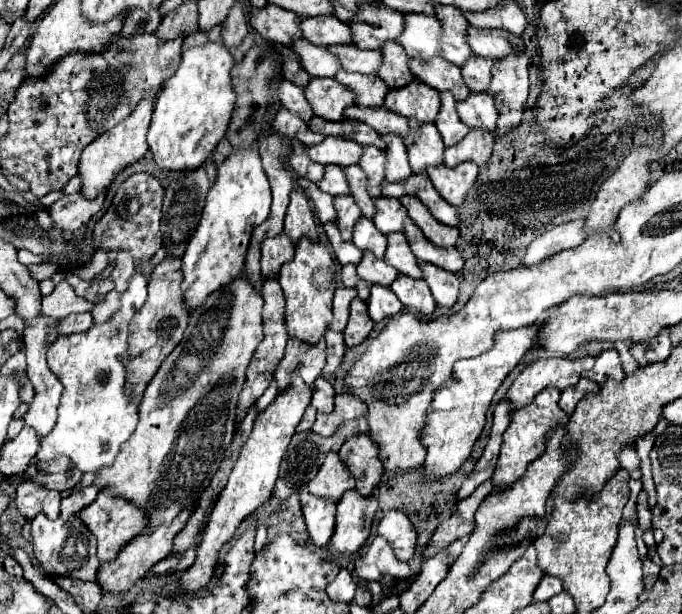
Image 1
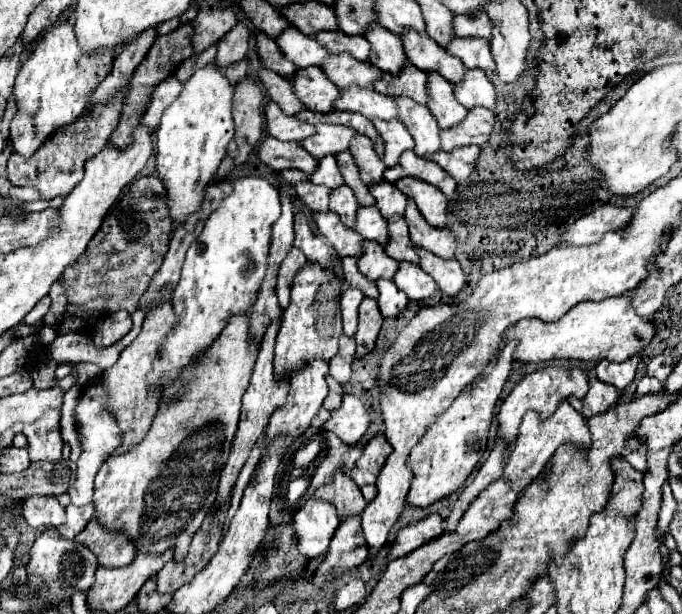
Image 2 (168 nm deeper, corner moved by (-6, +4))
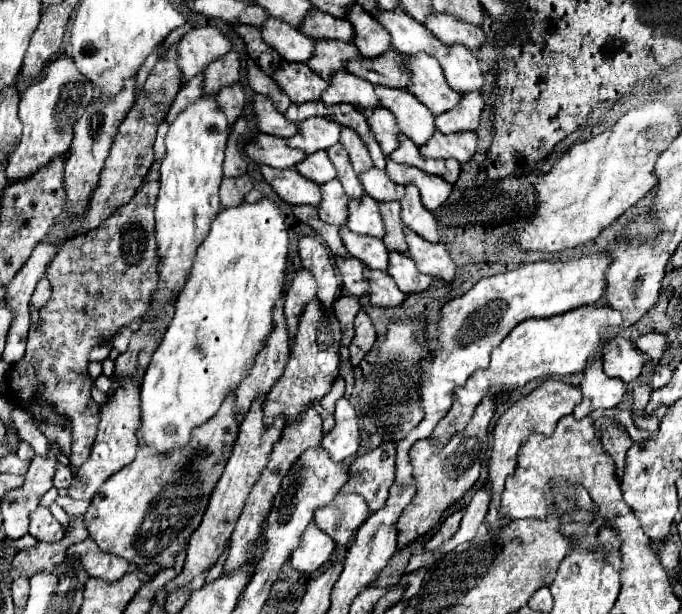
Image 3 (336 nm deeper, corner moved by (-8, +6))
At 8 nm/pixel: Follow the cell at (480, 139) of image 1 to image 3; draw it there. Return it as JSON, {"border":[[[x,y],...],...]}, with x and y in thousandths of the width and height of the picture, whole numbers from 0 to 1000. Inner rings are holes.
{"border":[[[688,150],[676,160],[673,176],[650,182],[638,192],[638,205],[650,218],[667,218],[679,212],[696,212],[702,205],[702,189],[708,179],[708,160],[702,150]]]}

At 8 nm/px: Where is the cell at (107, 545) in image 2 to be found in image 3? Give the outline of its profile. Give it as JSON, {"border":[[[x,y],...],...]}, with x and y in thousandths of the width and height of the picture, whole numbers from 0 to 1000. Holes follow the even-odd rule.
{"border":[[[133,876],[104,889],[98,896],[98,906],[116,906],[116,912],[122,912],[122,922],[128,925],[128,935],[136,941],[174,945],[174,938],[183,938],[189,932],[186,912],[148,899]]]}

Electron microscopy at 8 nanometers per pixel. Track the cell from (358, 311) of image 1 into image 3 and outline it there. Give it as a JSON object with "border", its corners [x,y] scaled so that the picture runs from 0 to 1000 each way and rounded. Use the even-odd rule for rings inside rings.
{"border":[[[529,505],[521,518],[521,550],[512,560],[512,573],[515,573],[515,593],[523,596],[532,580],[547,567],[550,560],[550,534],[538,515],[535,505]]]}

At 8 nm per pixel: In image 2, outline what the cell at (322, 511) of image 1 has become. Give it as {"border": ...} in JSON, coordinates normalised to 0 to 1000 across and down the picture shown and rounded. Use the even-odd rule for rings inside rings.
{"border":[[[450,811],[447,821],[433,834],[430,850],[441,902],[450,909],[465,909],[479,899],[488,866],[500,847],[482,818]]]}

